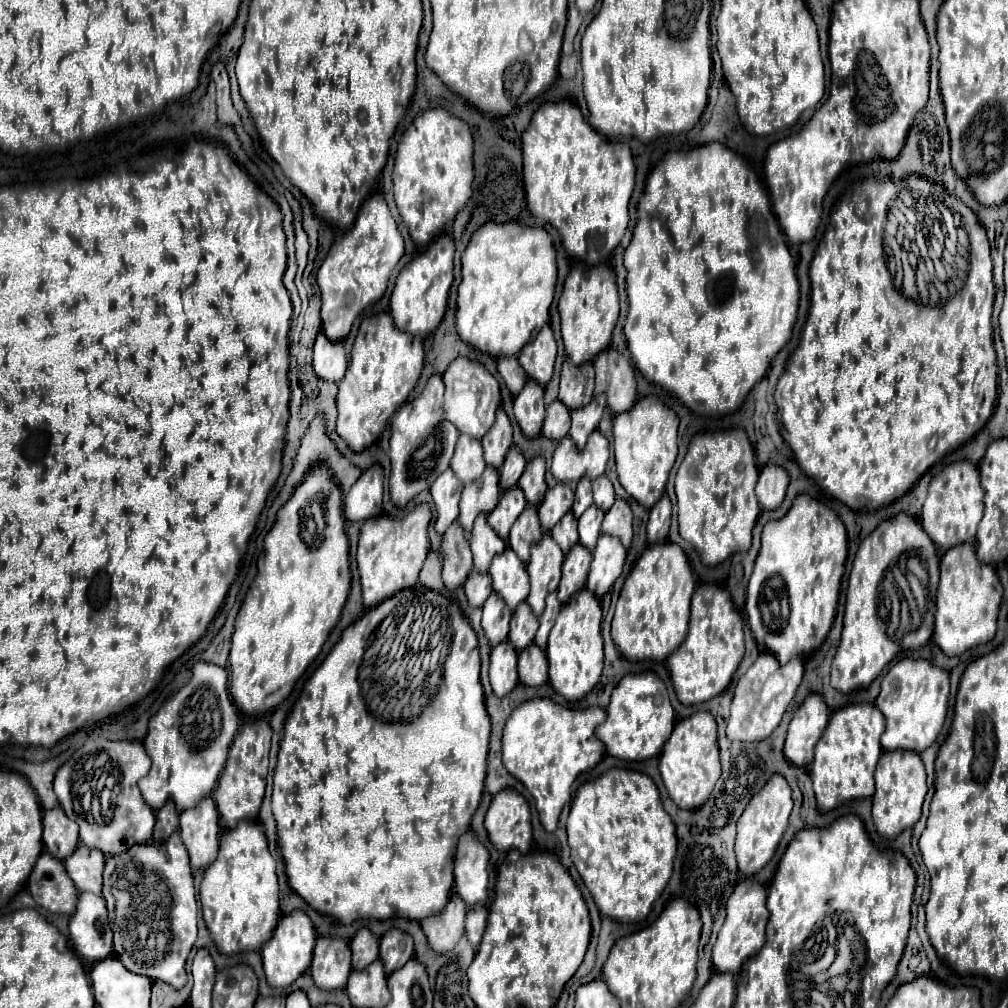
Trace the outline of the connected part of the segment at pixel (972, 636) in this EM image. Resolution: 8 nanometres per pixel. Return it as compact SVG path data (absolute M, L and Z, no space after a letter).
M960 544L950 548L940 560L940 584L936 598L936 628L934 642L946 656L960 656L962 652L986 644L994 638L996 620L1002 602L1002 586L992 566L980 564L974 544Z

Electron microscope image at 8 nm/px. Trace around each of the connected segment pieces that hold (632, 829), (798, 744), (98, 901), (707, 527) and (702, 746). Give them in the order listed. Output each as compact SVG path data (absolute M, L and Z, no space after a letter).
M612 768L600 778L586 782L576 792L566 830L572 862L588 886L598 910L616 922L638 922L646 918L672 876L676 856L674 822L664 812L652 778L642 772Z
M810 694L790 720L784 756L790 764L808 768L814 758L814 746L820 740L830 718L830 710L820 694Z
M80 894L76 914L70 918L70 942L86 962L98 962L112 956L112 930L102 896Z
M736 428L736 430L726 430L726 432L706 432L706 434L698 434L692 438L690 446L688 446L688 452L686 452L686 458L684 462L680 464L678 468L678 474L676 474L676 496L678 496L678 528L680 528L680 536L692 544L696 548L696 552L700 554L702 562L706 566L718 566L722 564L728 556L736 554L736 552L746 552L750 546L752 546L752 528L758 520L758 514L760 514L760 504L756 500L756 494L754 494L754 488L756 488L756 478L758 478L758 468L756 468L756 454L754 454L754 448L746 436L746 432L742 428Z
M700 710L676 724L672 736L662 750L660 772L664 772L664 786L678 808L694 810L710 798L712 788L722 774L716 744L716 720L710 712Z

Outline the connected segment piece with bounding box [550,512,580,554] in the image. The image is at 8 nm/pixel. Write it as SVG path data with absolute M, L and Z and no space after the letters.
M568 512L556 526L554 530L550 532L554 542L560 546L560 550L564 554L568 554L572 550L572 546L576 546L580 540L578 540L578 528L576 528L576 518L572 516L572 512Z

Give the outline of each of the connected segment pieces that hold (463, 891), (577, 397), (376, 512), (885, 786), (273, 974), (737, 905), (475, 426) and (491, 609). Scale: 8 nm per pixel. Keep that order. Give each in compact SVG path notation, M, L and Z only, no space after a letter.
M472 832L460 838L454 856L454 890L466 906L486 904L488 900L488 850Z
M570 360L562 364L560 374L560 402L564 402L570 410L584 408L592 400L594 386L594 366L592 362L584 362L574 366Z
M374 464L362 472L358 482L344 496L344 516L348 522L364 522L382 514L382 466Z
M894 750L894 752L882 752L876 768L876 794L872 798L872 818L876 824L876 830L882 838L894 840L902 830L912 828L922 814L922 802L926 796L926 772L924 764L918 754L908 754L908 750Z
M294 910L292 914L284 916L280 920L280 924L276 926L276 932L272 936L272 940L268 940L262 948L262 962L264 962L264 972L268 978L268 984L272 988L286 988L290 986L298 976L302 976L310 962L312 962L312 950L316 944L316 928L312 924L312 920L302 912L302 910Z
M744 878L736 884L736 890L726 902L726 920L724 926L718 932L716 944L712 948L712 964L716 972L732 972L736 974L742 964L752 958L766 942L766 922L768 922L768 910L766 910L766 888L754 880Z
M456 358L450 362L446 372L442 374L446 394L444 394L444 418L450 420L460 434L468 434L472 438L482 438L496 420L496 410L500 408L500 384L498 380L476 360Z
M490 594L490 598L482 608L482 628L486 632L490 648L498 646L508 638L510 618L512 618L512 610L504 606L504 600L500 600L498 594Z

